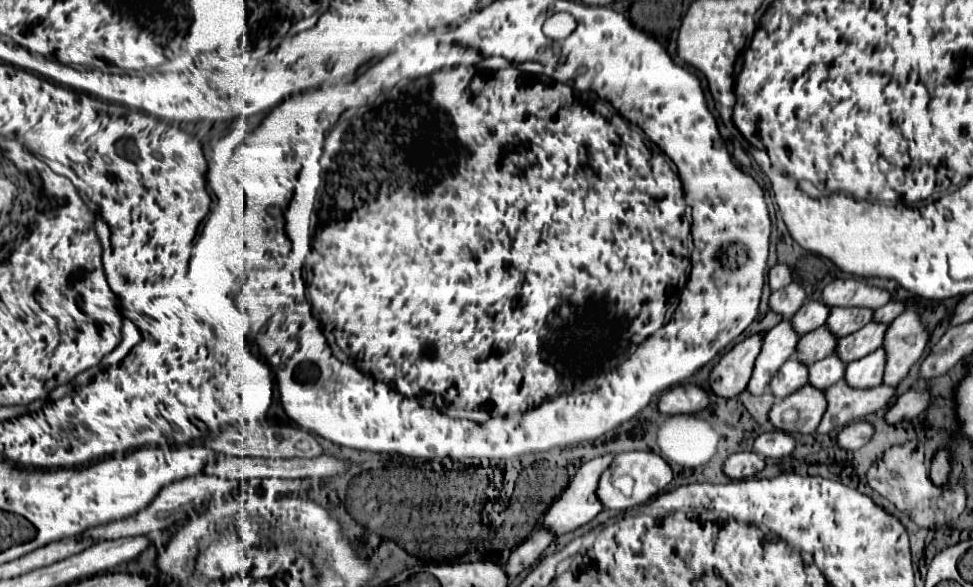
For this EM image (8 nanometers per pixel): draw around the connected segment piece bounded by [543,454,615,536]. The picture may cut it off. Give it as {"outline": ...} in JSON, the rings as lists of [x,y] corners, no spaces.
{"outline":[[[605,454],[605,456],[601,456],[601,458],[593,458],[593,460],[585,462],[585,464],[577,470],[577,474],[575,474],[575,478],[571,480],[569,488],[567,488],[567,490],[561,494],[561,498],[549,508],[543,526],[547,526],[549,530],[553,530],[557,536],[561,536],[561,534],[571,532],[571,530],[587,524],[589,520],[593,520],[593,518],[603,510],[603,504],[601,504],[599,498],[595,496],[595,488],[597,488],[597,484],[599,484],[599,478],[601,478],[603,470],[613,462],[613,458],[615,458],[613,454]]]}

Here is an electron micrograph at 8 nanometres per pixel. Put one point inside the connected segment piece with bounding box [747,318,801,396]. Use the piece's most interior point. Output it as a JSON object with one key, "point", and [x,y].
{"point":[779,343]}

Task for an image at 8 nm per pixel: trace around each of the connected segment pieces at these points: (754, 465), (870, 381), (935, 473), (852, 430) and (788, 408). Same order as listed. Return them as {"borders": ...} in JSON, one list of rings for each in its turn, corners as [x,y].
{"borders":[[[[739,452],[731,454],[723,466],[723,472],[729,478],[745,478],[745,476],[755,476],[761,472],[765,466],[765,460],[755,454],[755,452]]],[[[881,346],[873,354],[847,364],[845,380],[849,386],[855,388],[871,388],[883,382],[883,370],[885,370],[885,350]]],[[[939,450],[933,458],[933,466],[931,466],[931,480],[937,486],[943,486],[947,482],[947,474],[949,474],[951,466],[949,466],[949,452],[947,450]]],[[[859,420],[853,424],[847,424],[839,436],[837,436],[837,444],[845,450],[859,450],[861,446],[865,446],[875,434],[875,426],[867,420]]],[[[807,384],[801,386],[795,394],[773,404],[769,412],[769,420],[777,430],[795,434],[811,434],[817,430],[827,408],[825,392]]]]}

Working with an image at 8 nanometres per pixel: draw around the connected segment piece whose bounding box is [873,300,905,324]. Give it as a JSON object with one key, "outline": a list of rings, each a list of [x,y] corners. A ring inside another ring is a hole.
{"outline":[[[891,300],[891,304],[887,302],[885,306],[881,306],[879,310],[875,310],[875,318],[877,322],[893,322],[901,312],[905,310],[905,304],[903,302],[897,302],[897,300]]]}

